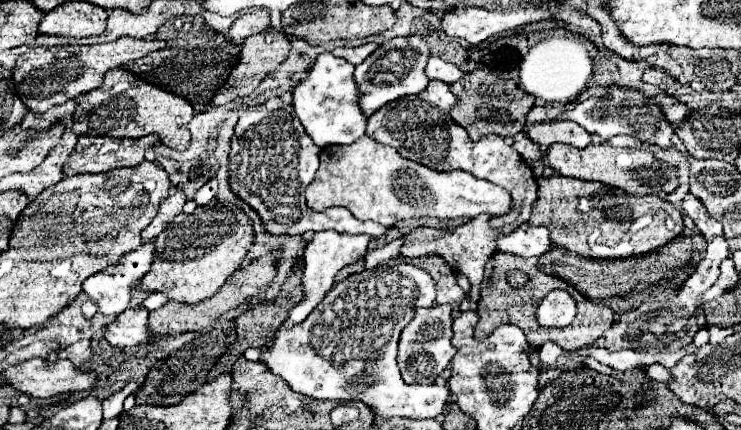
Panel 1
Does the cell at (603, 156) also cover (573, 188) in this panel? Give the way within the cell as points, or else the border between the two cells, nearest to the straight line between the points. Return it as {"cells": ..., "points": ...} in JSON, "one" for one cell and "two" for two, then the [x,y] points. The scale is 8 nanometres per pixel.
{"cells":"two","points":[[559,175],[582,179],[583,181],[598,181],[603,183],[603,185],[622,189],[625,193],[637,197],[644,197],[650,194],[662,195]]}

